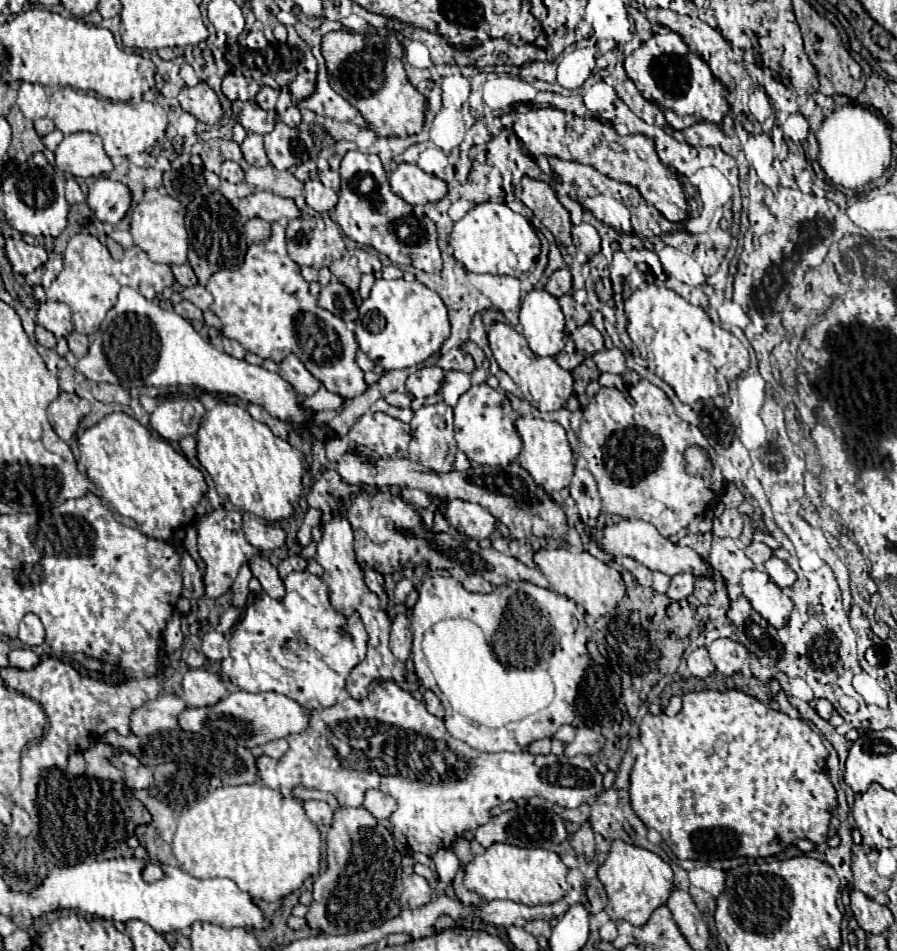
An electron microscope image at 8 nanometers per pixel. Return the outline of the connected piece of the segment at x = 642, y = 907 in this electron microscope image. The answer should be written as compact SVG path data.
M613 841L611 851L607 861L599 867L597 877L603 881L605 891L607 891L607 915L617 921L617 919L625 919L633 925L645 925L651 917L651 913L659 907L659 905L667 905L667 899L673 891L673 871L671 867L655 853L637 847L637 845L629 845L623 841Z

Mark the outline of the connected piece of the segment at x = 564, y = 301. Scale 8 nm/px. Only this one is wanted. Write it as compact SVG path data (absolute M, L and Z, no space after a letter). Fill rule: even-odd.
M563 295L563 297L559 299L559 303L561 303L561 309L563 309L563 314L565 316L566 333L571 333L574 329L589 321L589 312L583 305L575 303L571 295Z

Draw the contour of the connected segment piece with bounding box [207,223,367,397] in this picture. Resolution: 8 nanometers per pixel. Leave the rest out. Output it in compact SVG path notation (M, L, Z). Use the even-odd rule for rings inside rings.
M281 223L271 225L269 241L249 245L239 269L213 273L207 291L213 295L209 309L221 319L223 335L239 341L245 351L275 363L281 363L283 357L295 353L327 391L335 391L343 397L355 397L367 389L363 371L355 363L359 345L353 331L345 327L341 317L321 309L317 301L313 301L309 283L287 253L285 227Z

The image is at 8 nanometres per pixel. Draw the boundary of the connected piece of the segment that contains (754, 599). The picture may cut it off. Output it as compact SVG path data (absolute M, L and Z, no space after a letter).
M745 571L741 575L743 595L749 599L753 609L775 629L787 625L793 613L793 601L785 595L765 571Z

